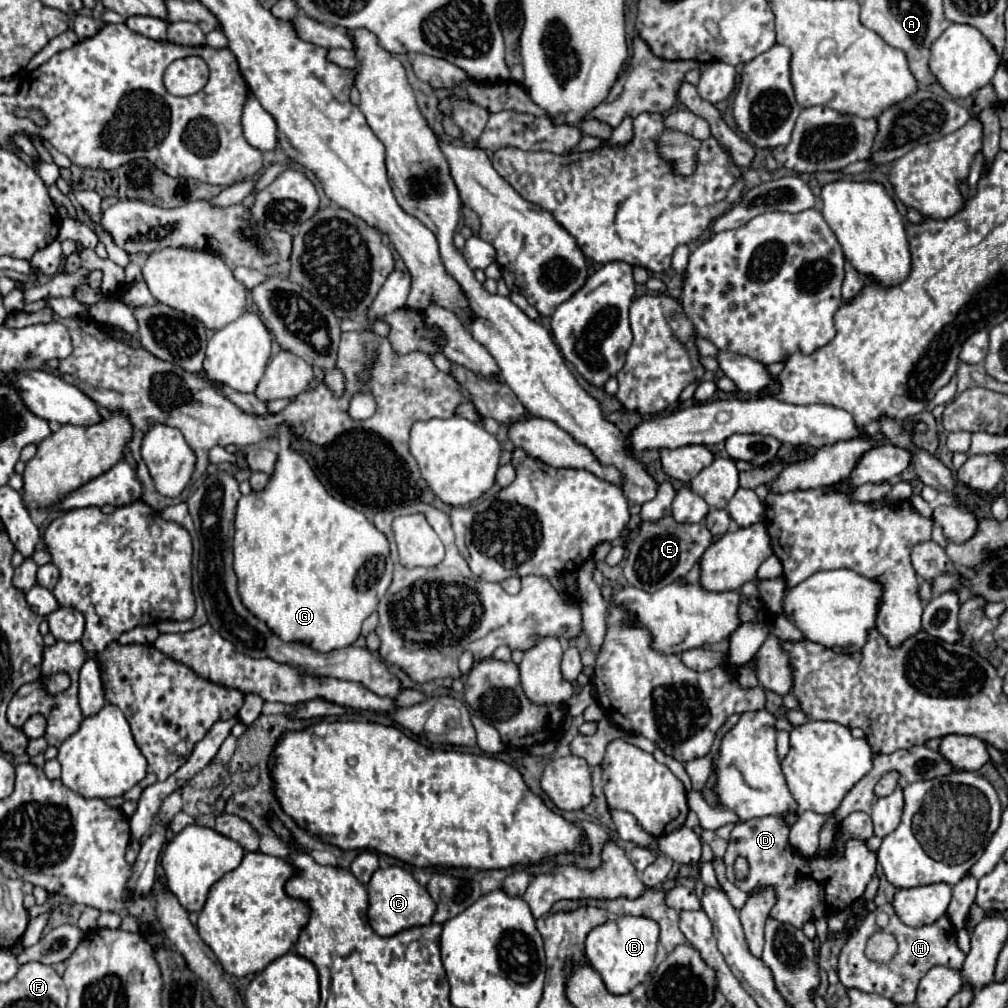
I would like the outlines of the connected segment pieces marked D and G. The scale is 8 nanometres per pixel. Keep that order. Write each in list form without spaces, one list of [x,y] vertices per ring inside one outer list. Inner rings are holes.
[[[767,816],[767,818],[753,818],[735,824],[729,840],[729,848],[725,852],[727,860],[727,878],[737,888],[745,892],[753,892],[759,886],[775,886],[777,890],[777,904],[771,910],[771,916],[779,922],[791,924],[795,928],[801,928],[809,920],[817,920],[821,916],[833,916],[845,908],[849,908],[857,898],[863,896],[867,882],[875,874],[877,854],[871,852],[865,842],[849,840],[845,846],[845,852],[841,856],[829,854],[823,856],[823,862],[827,862],[827,868],[821,868],[821,880],[813,880],[811,876],[815,868],[811,864],[815,858],[803,858],[793,846],[787,842],[789,828],[783,824],[781,816]],[[743,856],[749,864],[747,878],[737,880],[733,872],[735,858]],[[805,880],[805,882],[797,882]]]
[[[283,422],[277,432],[279,460],[267,486],[261,492],[243,496],[237,506],[233,538],[237,592],[243,606],[261,618],[281,640],[309,642],[313,650],[321,652],[341,650],[359,638],[363,620],[377,610],[379,598],[391,584],[393,562],[389,558],[389,544],[385,534],[365,514],[327,494],[307,460],[289,448],[287,430],[291,426]]]

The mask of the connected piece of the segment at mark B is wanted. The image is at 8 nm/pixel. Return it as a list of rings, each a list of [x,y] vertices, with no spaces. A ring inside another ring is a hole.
[[[619,916],[613,918],[587,934],[585,960],[601,976],[605,988],[611,994],[627,994],[643,982],[647,972],[655,966],[659,926],[649,918]]]

